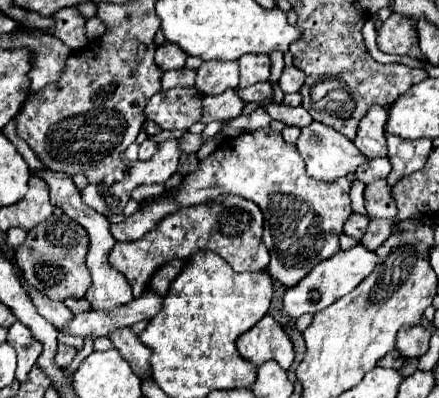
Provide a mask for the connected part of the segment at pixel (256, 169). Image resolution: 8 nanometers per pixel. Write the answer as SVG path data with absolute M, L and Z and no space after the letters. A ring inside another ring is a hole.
M261 128L255 130L251 134L241 134L237 138L223 138L227 140L225 144L219 144L217 150L207 156L205 160L199 162L199 168L185 176L183 184L169 196L157 198L153 202L147 202L145 206L141 206L133 216L129 216L125 222L121 224L113 224L111 226L111 234L117 242L131 242L131 240L139 240L143 238L143 234L147 234L149 230L153 230L161 218L181 210L181 208L189 208L189 206L197 206L201 202L209 202L217 196L241 196L247 200L253 200L263 216L265 216L265 232L263 232L263 242L271 252L271 262L269 262L269 274L283 282L287 288L295 286L301 278L305 278L309 274L309 270L331 258L337 250L339 250L339 234L343 232L343 224L345 220L351 216L351 198L349 198L349 190L351 190L351 182L347 178L337 178L333 182L317 182L315 178L307 176L305 166L301 162L301 156L295 148L295 144L287 144L279 132L273 132L271 128Z

